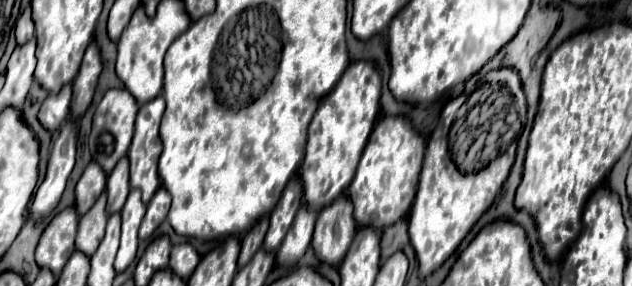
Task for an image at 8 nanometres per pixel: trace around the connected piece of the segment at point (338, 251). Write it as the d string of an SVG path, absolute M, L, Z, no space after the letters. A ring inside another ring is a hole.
M341 195L331 205L323 207L317 217L311 241L315 255L329 265L339 265L353 241L355 231L357 223L353 219L351 201Z

